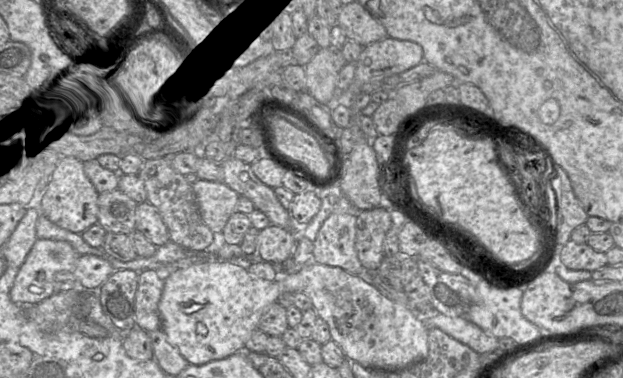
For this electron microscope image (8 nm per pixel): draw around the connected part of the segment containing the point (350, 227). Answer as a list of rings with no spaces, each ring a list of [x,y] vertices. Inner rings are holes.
[[[331,213],[313,241],[312,262],[363,274],[356,251],[356,219],[357,214]]]

